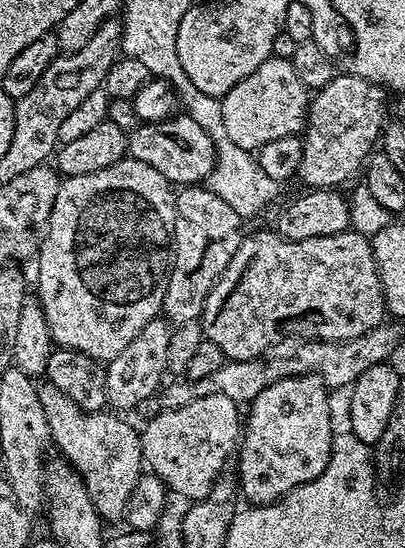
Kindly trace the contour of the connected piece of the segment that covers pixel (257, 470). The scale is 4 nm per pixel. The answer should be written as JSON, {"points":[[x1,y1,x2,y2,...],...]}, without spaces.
{"points":[[294,375,288,379,282,379,277,381,273,385,269,385,265,389,261,389,261,393,257,393,255,400,249,404,248,413,245,415,245,423,247,419,247,428,243,431,243,443,238,444,237,447,237,463,239,459,239,475,237,474,237,487,243,495,247,498,246,502,251,505,266,505,269,503,277,503,280,499,283,499,288,495,290,491,294,491,295,488,300,487,302,483,308,483,313,481,322,471,325,469,325,465,329,465,331,460,331,442,335,440,337,434,337,428,331,424,331,399,329,396,329,388,323,383,323,378,320,375]]}

